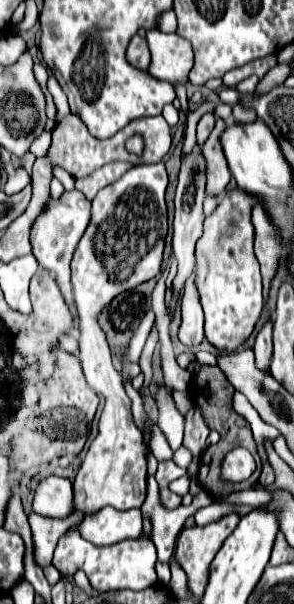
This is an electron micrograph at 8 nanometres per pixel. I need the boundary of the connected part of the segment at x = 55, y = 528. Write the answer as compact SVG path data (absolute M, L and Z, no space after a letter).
M78 511L70 515L70 519L50 519L42 517L38 513L30 513L28 521L34 535L34 547L36 547L36 561L46 567L52 563L52 555L56 549L58 539L72 527L78 525L84 519L84 515Z

